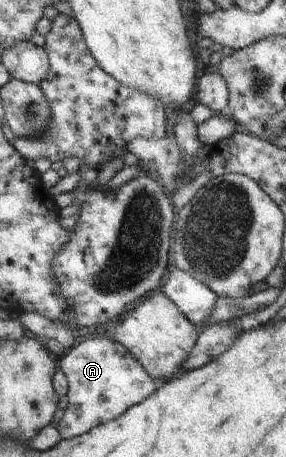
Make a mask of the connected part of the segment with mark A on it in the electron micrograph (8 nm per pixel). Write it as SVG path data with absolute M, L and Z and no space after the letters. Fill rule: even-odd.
M110 334L103 337L86 339L73 350L66 352L60 360L60 369L68 379L67 408L58 417L58 431L64 440L71 440L76 436L84 435L91 429L102 424L117 420L124 415L132 406L146 401L159 387L152 379L151 374L134 357L133 353L118 341L114 341Z

